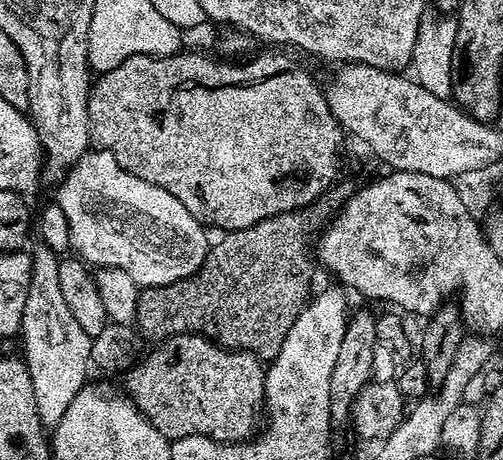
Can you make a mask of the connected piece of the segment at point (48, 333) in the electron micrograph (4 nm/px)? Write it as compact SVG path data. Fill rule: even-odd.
M37 242L36 248L31 248L30 254L32 257L32 272L30 273L30 285L26 289L26 305L22 309L22 321L20 322L20 329L18 332L18 340L24 346L24 352L22 352L22 358L26 366L28 366L28 372L32 378L32 384L34 385L34 401L38 405L38 417L46 425L55 425L57 421L62 417L62 413L66 413L67 407L70 406L70 401L74 401L74 397L79 391L89 382L88 369L90 370L90 357L91 357L91 345L93 336L86 333L86 329L82 329L82 325L78 325L78 321L74 321L74 313L70 313L70 308L67 307L65 299L62 297L62 281L60 280L60 259L57 252L51 251L46 244Z

